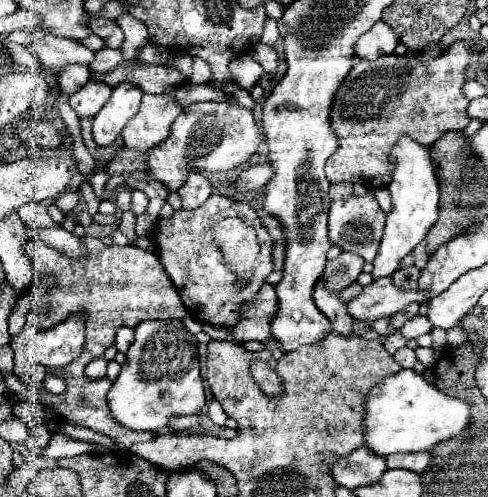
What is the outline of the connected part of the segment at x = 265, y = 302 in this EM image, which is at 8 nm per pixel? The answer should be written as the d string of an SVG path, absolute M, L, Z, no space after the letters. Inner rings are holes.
M264 284L262 290L258 292L258 298L254 302L248 302L248 306L242 308L242 322L238 322L236 330L218 330L210 328L204 324L204 332L210 338L218 340L232 340L232 342L248 342L248 340L258 340L258 342L268 342L272 340L270 334L270 324L278 312L278 294L276 294L276 284Z

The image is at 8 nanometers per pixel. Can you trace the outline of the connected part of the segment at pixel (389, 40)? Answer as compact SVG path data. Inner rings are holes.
M378 20L362 38L356 42L356 54L366 60L376 60L382 54L392 54L398 44L398 36L388 26L388 22Z

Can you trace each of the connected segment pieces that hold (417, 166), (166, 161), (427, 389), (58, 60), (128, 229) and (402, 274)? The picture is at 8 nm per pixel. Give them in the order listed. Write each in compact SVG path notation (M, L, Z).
M402 136L390 152L392 158L392 180L386 186L392 196L392 212L386 214L384 236L374 258L374 280L382 276L392 276L400 268L400 260L410 254L428 234L430 226L438 220L438 198L440 198L440 184L436 176L436 162L430 154L428 146L418 144L416 140Z
M196 102L184 110L178 122L174 122L170 138L166 138L166 142L160 142L156 148L150 150L148 174L166 184L170 190L178 190L178 186L182 186L182 178L186 178L186 170L208 170L208 172L232 170L244 164L258 150L258 144L260 144L260 130L248 108L242 108L238 102Z
M400 370L370 390L366 398L366 448L380 454L422 452L436 444L462 436L472 422L472 406L466 400L454 398L428 384L414 370Z
M50 34L34 40L28 48L38 56L42 66L54 74L60 74L70 64L90 66L96 56L94 50L86 48L80 42L70 42L68 38L54 38Z
M131 211L124 212L119 224L119 230L128 238L131 244L136 244L137 235L135 233L136 217Z
M408 266L408 268L400 268L392 280L394 284L402 286L402 288L418 288L418 278L420 278L420 268L418 266Z

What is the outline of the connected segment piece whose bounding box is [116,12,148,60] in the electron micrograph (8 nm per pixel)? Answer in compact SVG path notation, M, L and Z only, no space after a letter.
M124 12L122 16L118 16L116 22L124 30L124 46L122 46L122 52L126 54L126 60L132 60L134 54L146 42L148 28L142 26L142 22L138 18L134 18L132 14L128 14L128 12Z

